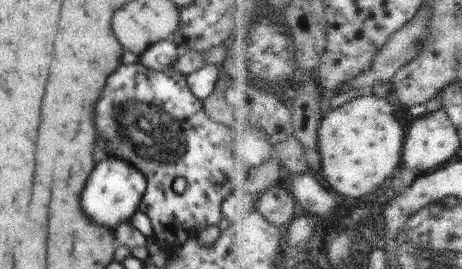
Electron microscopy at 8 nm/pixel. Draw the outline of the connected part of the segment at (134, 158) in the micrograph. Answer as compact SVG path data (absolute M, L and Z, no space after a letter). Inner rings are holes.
M139 62L133 66L121 64L119 70L115 70L107 80L99 104L95 106L95 120L99 134L107 140L109 154L119 159L125 158L127 163L146 175L146 192L138 210L151 219L154 238L170 252L183 245L190 237L197 236L207 226L224 224L221 204L225 198L238 186L254 185L247 165L243 168L233 166L231 142L233 134L239 134L237 129L226 127L206 116L202 101L188 88L186 76L175 71L173 67L165 72L149 70ZM176 176L182 176L187 181L182 195L176 194L172 188Z

